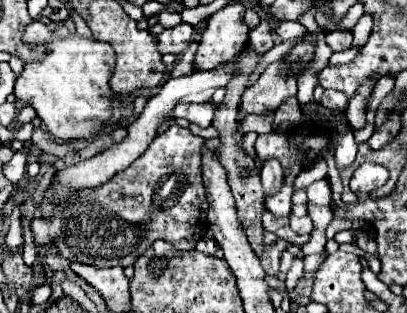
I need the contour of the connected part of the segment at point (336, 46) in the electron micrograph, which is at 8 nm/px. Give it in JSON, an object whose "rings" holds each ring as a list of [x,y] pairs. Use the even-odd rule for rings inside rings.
{"rings":[[[336,29],[326,33],[326,43],[332,51],[346,51],[352,47],[352,33],[348,29]]]}

